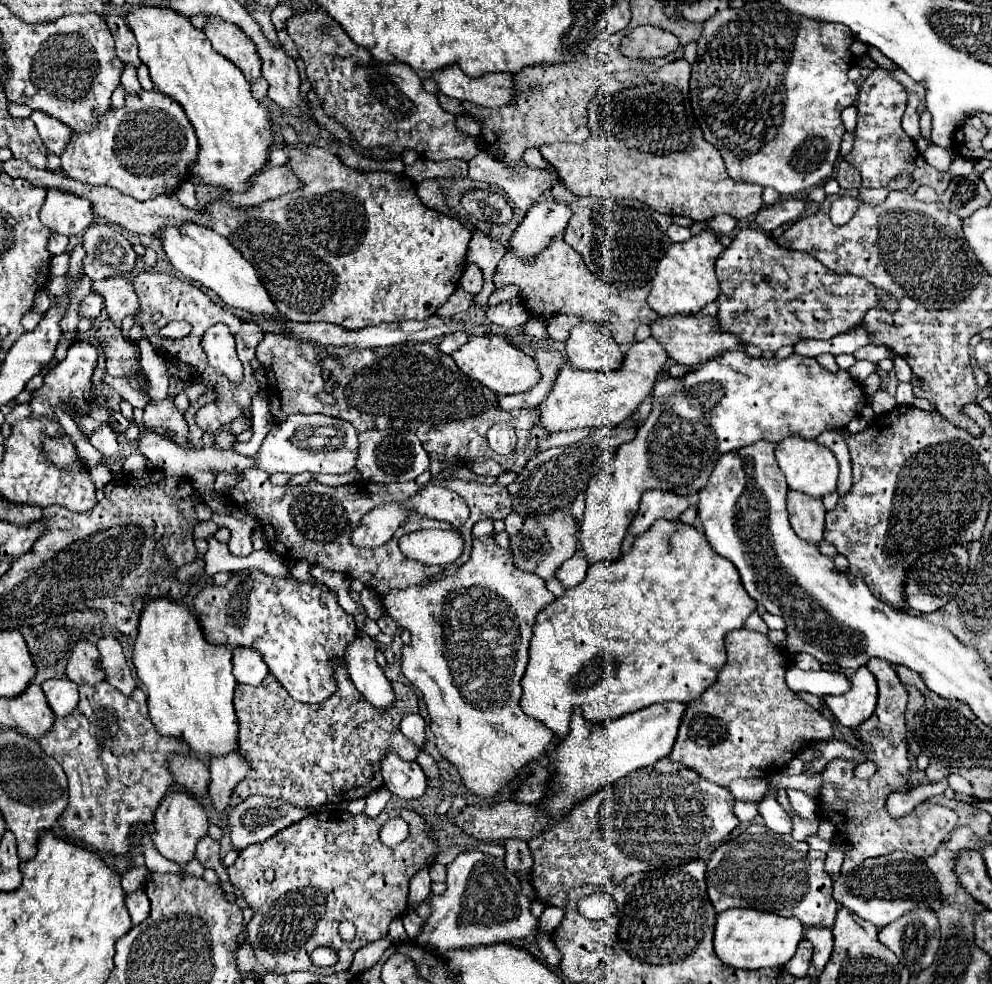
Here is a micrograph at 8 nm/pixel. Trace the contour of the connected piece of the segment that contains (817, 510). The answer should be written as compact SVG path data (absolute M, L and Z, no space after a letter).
M787 492L787 512L795 534L807 542L819 544L825 530L825 506L823 500L803 496L801 492Z

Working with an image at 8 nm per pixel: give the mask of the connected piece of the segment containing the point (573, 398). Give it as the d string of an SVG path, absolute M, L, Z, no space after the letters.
M647 338L643 342L635 342L625 360L623 368L611 374L603 372L589 372L589 370L573 370L563 368L559 370L559 376L555 378L555 384L543 404L537 406L539 412L539 426L553 434L561 430L575 430L575 428L601 428L601 426L619 426L627 416L631 416L639 404L645 400L645 396L651 394L657 374L663 370L663 364L667 362L667 352L663 346Z

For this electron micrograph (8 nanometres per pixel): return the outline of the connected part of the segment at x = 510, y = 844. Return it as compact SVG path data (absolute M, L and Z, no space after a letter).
M505 840L505 866L509 872L529 872L533 866L533 856L523 840Z

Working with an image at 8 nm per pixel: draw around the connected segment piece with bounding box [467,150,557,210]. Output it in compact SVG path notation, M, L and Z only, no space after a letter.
M481 150L475 158L469 160L469 172L467 172L467 176L471 180L479 180L479 182L487 182L487 184L499 186L511 198L511 202L517 208L521 208L521 210L529 210L531 204L535 204L536 198L546 189L553 187L557 180L557 172L551 166L539 170L539 168L529 168L525 164L503 164L501 160L497 160L487 150Z

